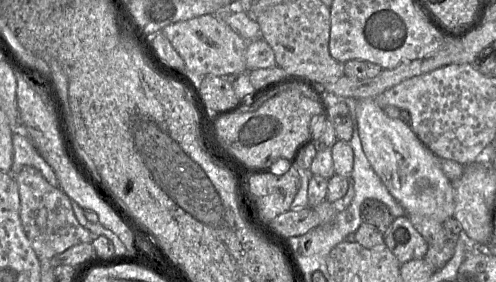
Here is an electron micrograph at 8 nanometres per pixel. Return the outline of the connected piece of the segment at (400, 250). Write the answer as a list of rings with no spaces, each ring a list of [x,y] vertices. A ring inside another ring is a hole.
[[[406,215],[394,219],[384,239],[385,245],[400,264],[422,259],[428,251],[427,241]]]

